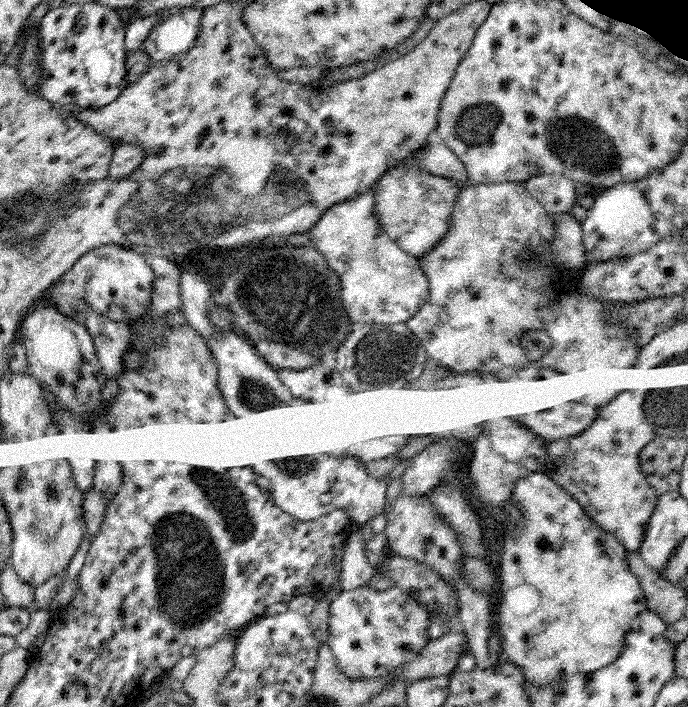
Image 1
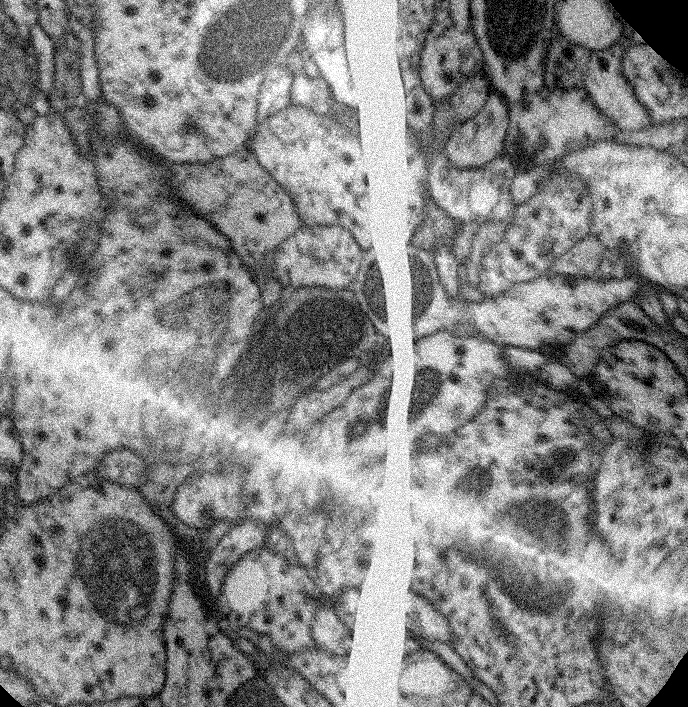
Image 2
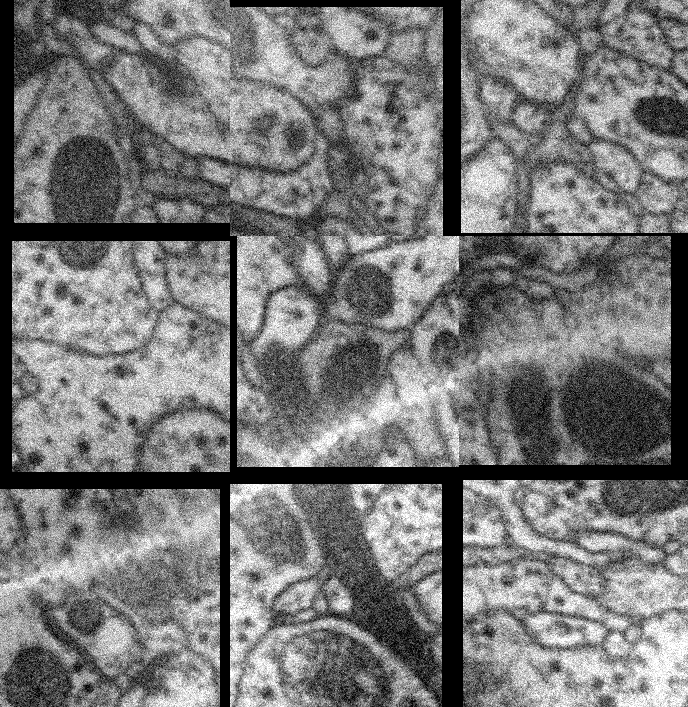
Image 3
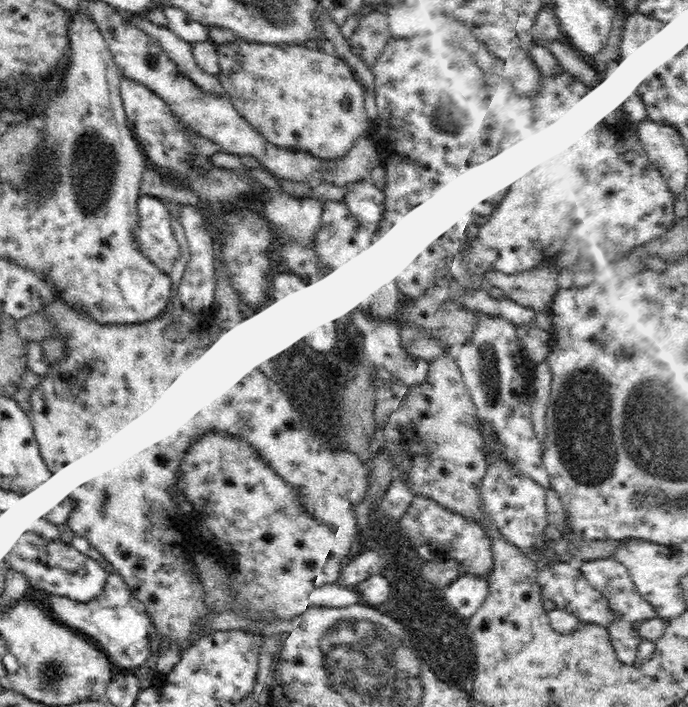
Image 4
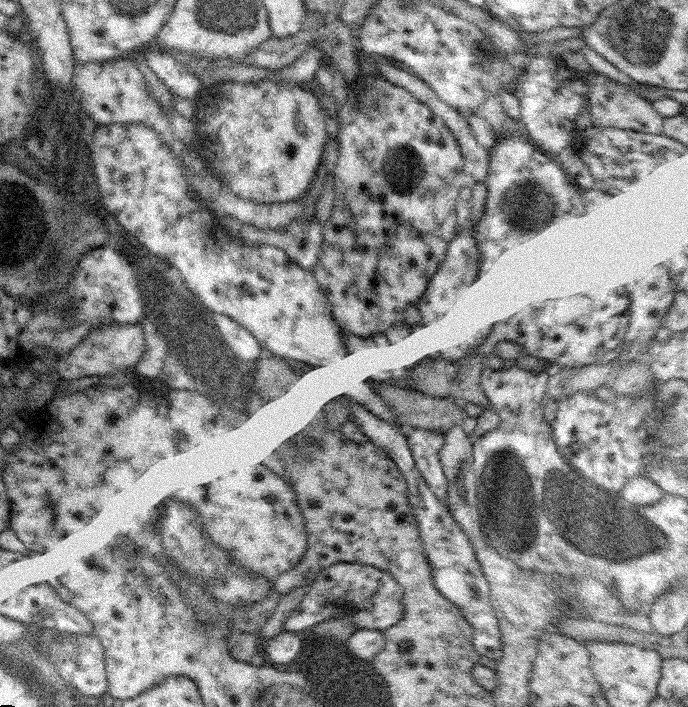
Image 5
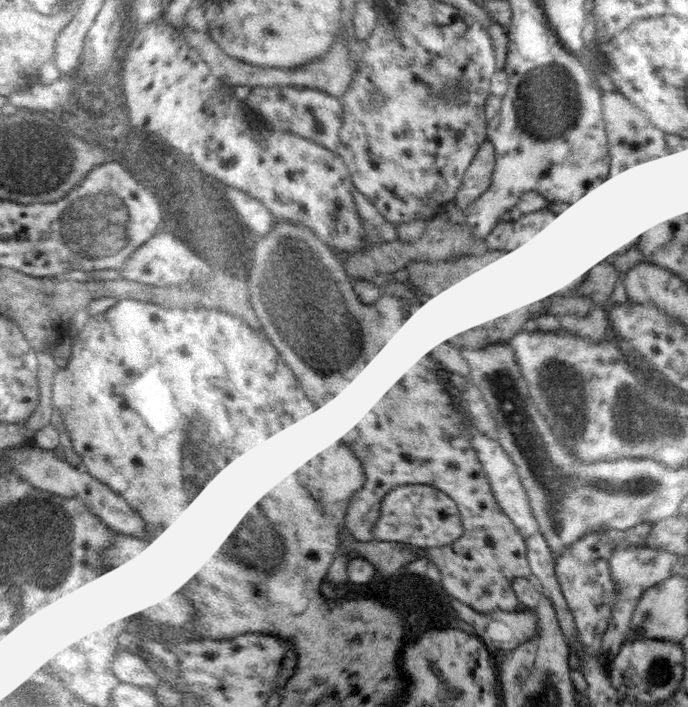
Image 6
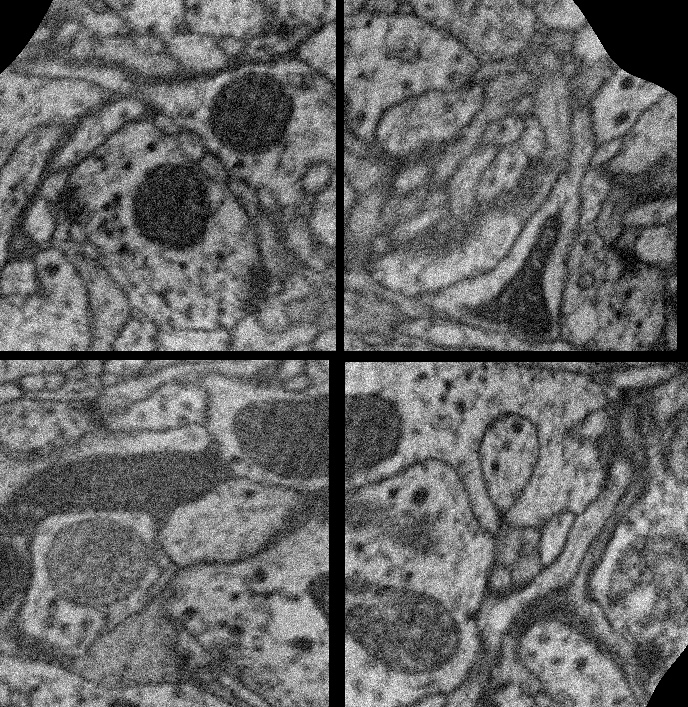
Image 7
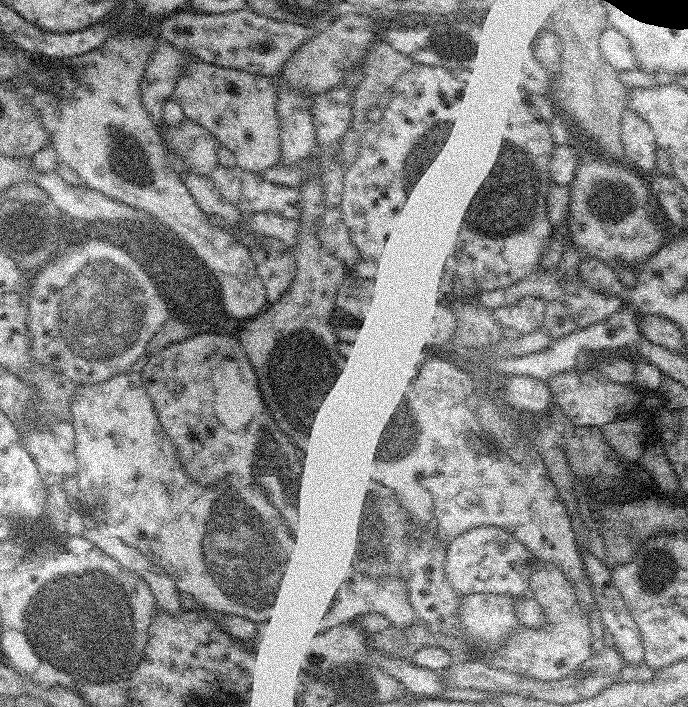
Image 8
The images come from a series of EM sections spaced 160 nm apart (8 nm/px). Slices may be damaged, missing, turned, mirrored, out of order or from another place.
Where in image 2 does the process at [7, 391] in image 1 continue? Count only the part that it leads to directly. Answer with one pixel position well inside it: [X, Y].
[425, 690]

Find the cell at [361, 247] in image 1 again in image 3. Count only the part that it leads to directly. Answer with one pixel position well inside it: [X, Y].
[293, 316]

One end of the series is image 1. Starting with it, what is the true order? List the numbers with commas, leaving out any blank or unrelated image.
1, 2, 3, 4, 5, 6, 7, 8

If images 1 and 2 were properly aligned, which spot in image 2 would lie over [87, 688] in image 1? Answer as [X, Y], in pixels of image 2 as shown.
[554, 691]

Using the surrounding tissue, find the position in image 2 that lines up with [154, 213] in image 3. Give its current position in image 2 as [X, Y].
[283, 94]

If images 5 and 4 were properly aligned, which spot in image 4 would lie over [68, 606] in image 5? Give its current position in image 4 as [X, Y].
[114, 577]

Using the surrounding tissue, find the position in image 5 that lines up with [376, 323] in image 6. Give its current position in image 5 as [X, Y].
[368, 446]

